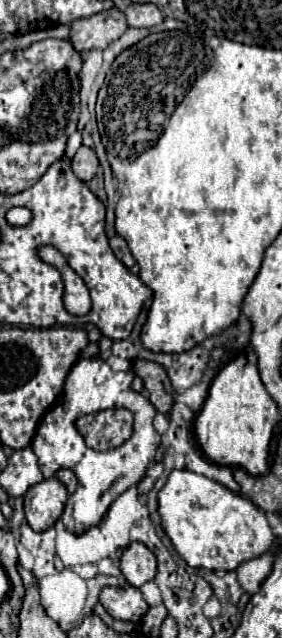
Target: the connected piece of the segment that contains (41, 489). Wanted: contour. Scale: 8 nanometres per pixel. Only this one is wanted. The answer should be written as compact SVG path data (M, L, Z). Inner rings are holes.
M47 478L25 492L25 518L35 532L45 532L63 514L69 494L57 478Z

